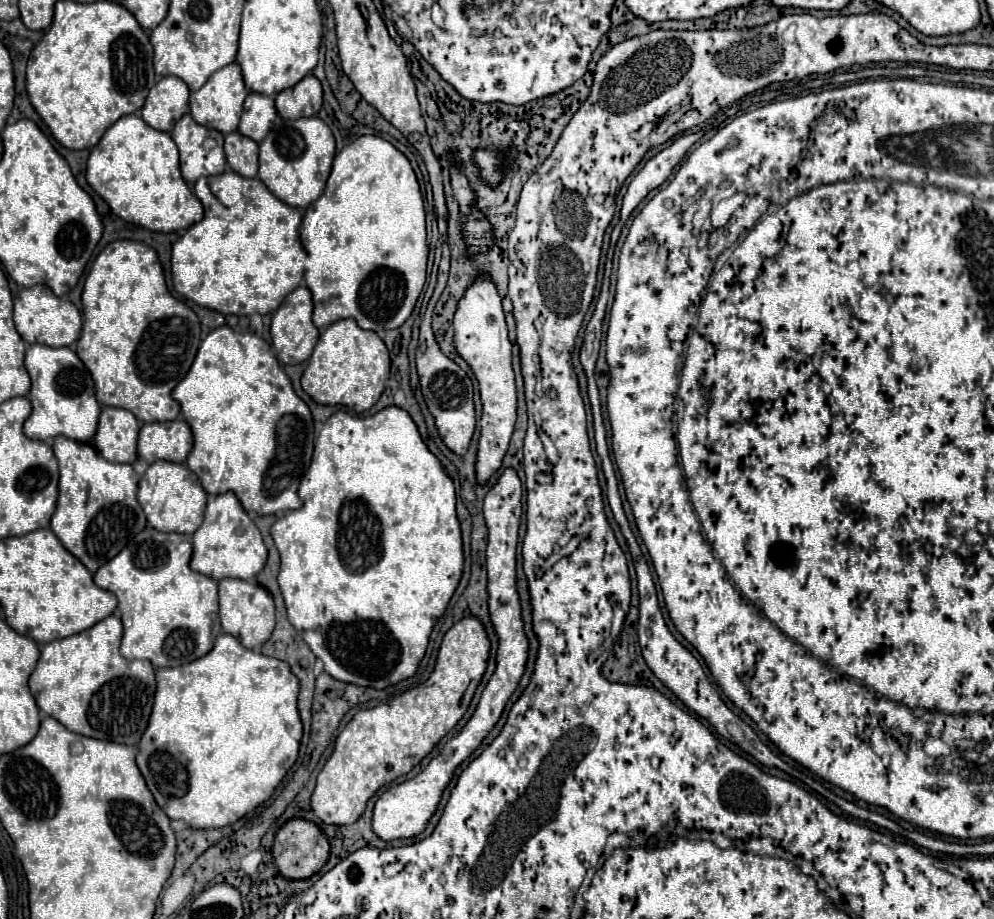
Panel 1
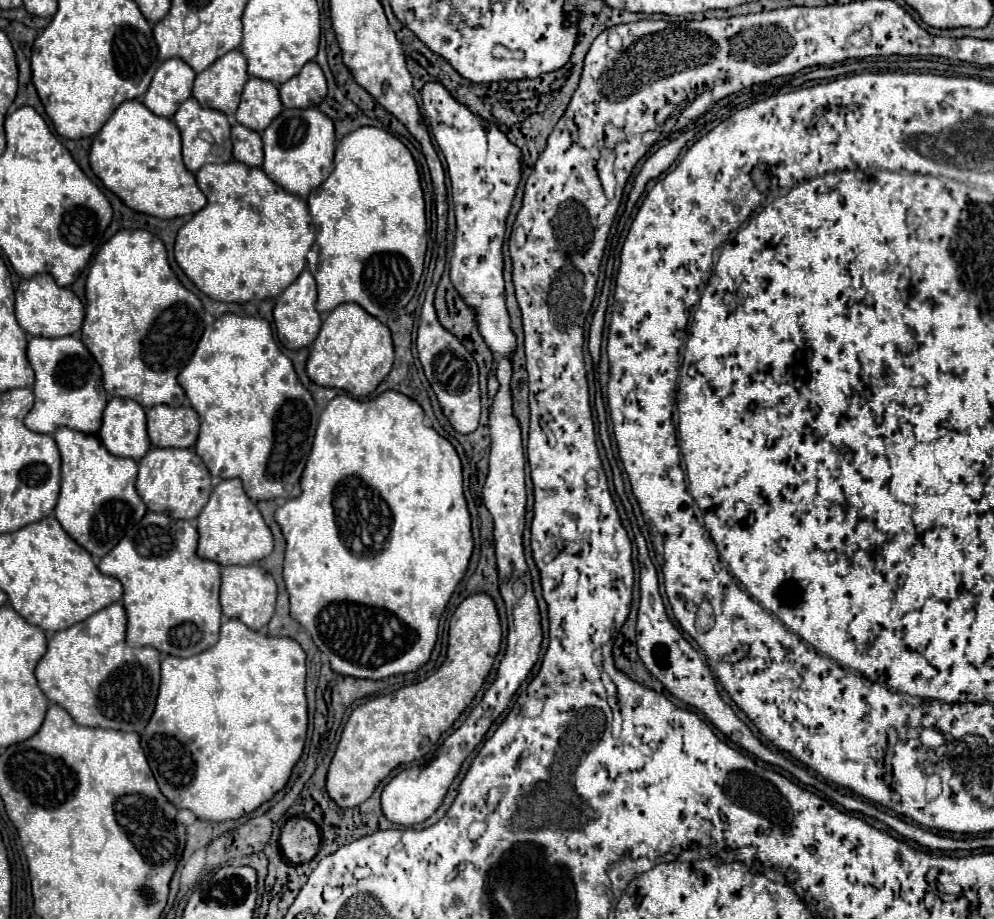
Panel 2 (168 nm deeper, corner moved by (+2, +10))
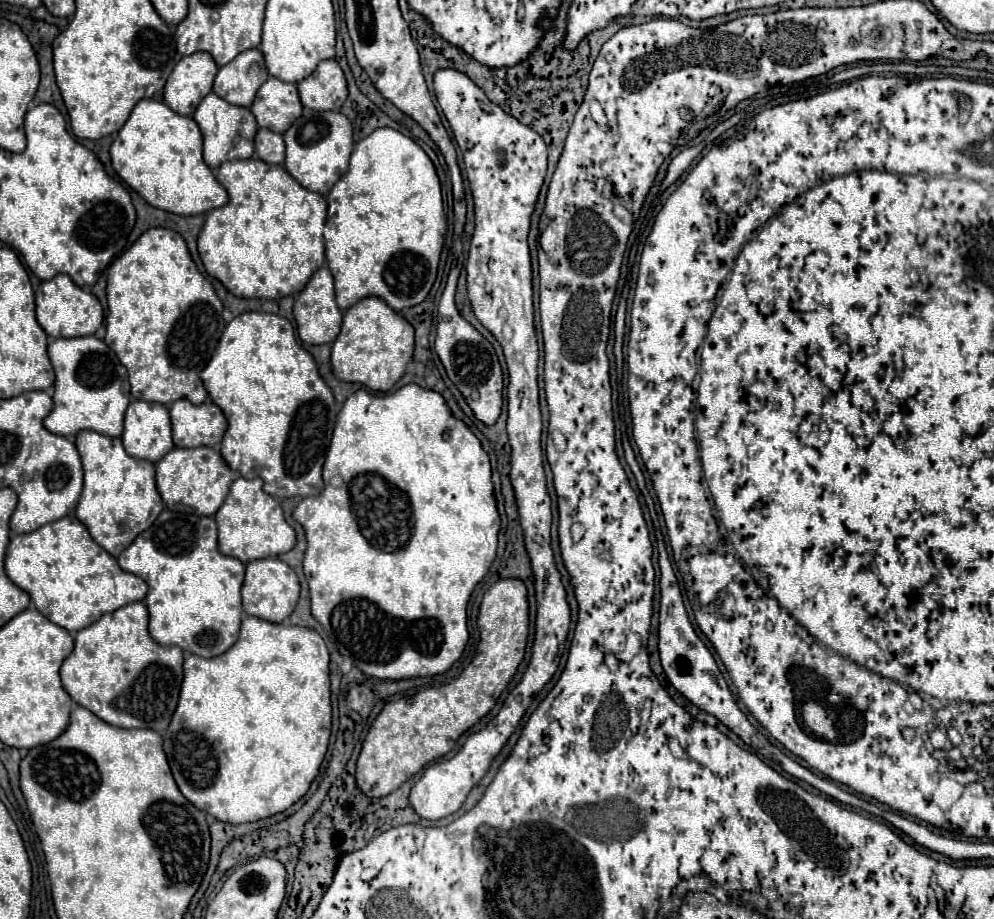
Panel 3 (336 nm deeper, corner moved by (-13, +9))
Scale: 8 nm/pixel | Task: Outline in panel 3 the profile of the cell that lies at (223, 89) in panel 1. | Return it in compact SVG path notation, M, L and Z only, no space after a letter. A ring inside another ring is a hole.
M251 48L241 52L229 64L221 66L213 92L219 94L223 100L249 108L259 86L269 78L269 72L263 62L263 54L259 48Z

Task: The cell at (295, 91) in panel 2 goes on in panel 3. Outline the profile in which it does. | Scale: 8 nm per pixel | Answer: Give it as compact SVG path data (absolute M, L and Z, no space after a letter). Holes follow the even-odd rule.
M323 60L311 76L297 84L305 108L339 110L347 100L347 80L337 60Z

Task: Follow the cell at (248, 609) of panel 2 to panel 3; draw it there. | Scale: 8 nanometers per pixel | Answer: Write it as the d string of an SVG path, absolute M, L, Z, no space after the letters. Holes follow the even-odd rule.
M279 558L253 560L253 562L247 564L245 582L243 582L243 588L241 588L243 612L247 616L257 616L257 618L279 624L285 618L289 618L291 612L295 610L295 604L299 600L299 592L301 592L299 578L297 578L297 574L293 572L293 568L289 564L285 564Z

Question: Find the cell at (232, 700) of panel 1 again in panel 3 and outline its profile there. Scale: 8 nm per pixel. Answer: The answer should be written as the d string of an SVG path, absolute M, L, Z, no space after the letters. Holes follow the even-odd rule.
M247 616L241 622L241 634L239 640L221 656L215 658L201 658L195 654L187 654L185 658L185 676L181 684L181 694L179 694L179 704L177 710L171 718L169 728L163 734L165 740L165 754L171 764L173 778L181 790L181 794L199 810L215 816L221 822L227 824L243 824L243 822L257 822L263 818L269 818L277 812L285 812L291 808L299 798L303 798L319 774L319 768L325 760L325 752L329 746L329 736L331 736L331 682L329 682L329 652L323 642L323 638L303 626L285 626L285 624L275 624L267 622L255 616Z

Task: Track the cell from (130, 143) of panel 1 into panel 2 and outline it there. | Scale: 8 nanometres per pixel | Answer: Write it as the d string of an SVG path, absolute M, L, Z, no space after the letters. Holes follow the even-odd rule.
M124 101L94 137L90 167L106 189L116 193L130 209L160 219L196 213L206 205L194 175L184 167L180 133L172 119L158 117L140 101Z

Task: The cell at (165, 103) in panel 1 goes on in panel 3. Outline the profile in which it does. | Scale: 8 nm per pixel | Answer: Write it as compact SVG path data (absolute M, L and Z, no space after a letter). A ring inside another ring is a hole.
M195 52L179 60L163 88L163 98L177 114L193 114L199 102L213 90L217 64L207 52Z

